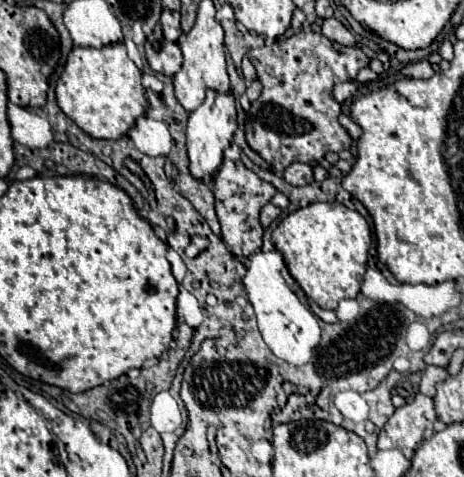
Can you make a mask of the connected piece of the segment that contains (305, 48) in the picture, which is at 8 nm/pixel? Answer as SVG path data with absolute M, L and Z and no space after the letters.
M301 30L273 46L251 48L247 56L257 70L263 92L251 102L245 134L249 146L275 172L283 172L291 162L321 160L329 150L339 152L351 148L349 134L337 122L341 108L333 100L331 90L337 82L353 80L369 64L369 58L359 48L341 46L323 34Z

